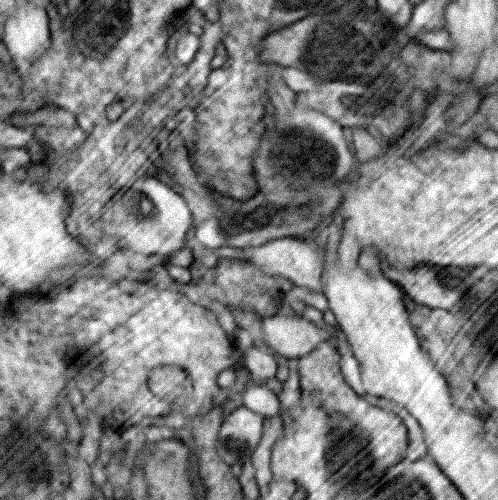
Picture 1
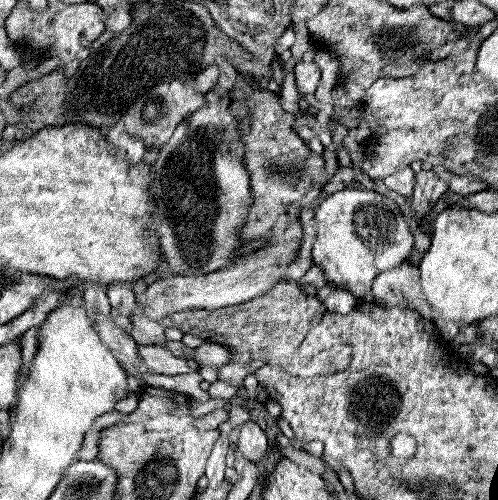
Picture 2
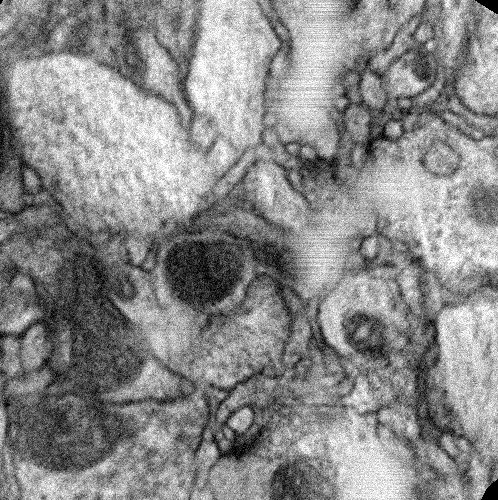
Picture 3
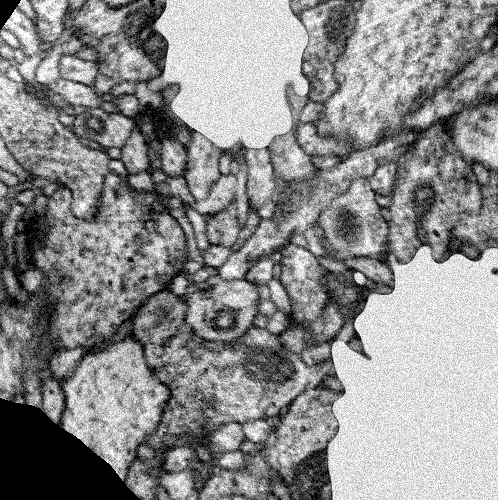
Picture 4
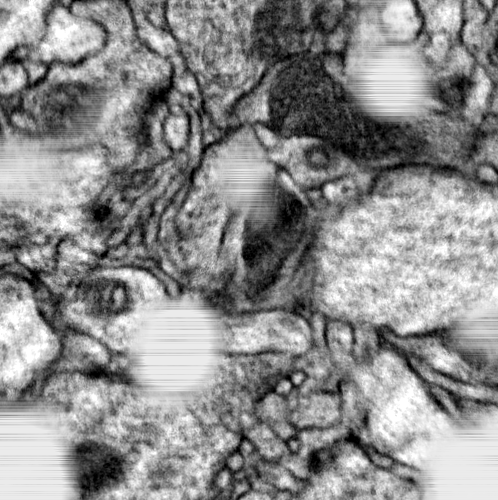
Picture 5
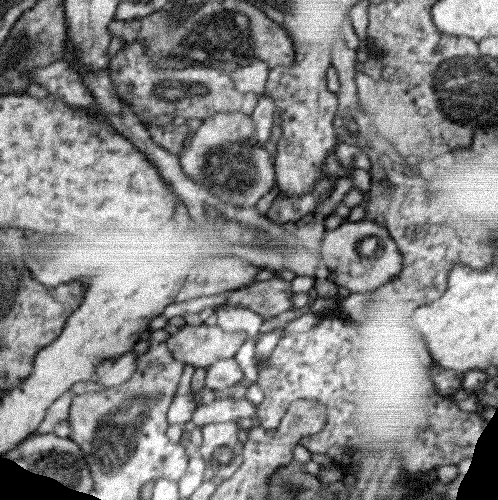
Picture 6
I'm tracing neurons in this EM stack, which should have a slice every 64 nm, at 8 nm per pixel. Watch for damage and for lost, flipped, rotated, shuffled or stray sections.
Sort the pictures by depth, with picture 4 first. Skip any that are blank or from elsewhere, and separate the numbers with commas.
4, 6, 1, 3, 5, 2

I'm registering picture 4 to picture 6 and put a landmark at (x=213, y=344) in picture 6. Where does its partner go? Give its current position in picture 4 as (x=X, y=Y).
(x=201, y=161)

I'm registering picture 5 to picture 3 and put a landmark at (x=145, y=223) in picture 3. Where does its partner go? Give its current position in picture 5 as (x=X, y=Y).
(x=351, y=224)

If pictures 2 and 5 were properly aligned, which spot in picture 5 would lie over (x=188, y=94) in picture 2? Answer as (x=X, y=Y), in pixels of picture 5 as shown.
(x=280, y=147)

